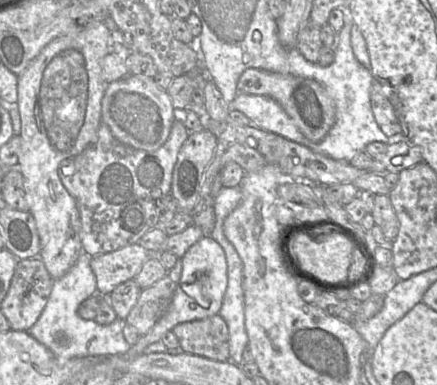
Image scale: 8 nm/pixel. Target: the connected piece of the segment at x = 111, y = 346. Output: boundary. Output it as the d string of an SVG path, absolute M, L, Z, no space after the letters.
M81 252L73 266L62 277L53 280L46 306L28 330L58 359L123 354L131 347L123 335L125 320L116 318L111 324L100 325L95 320L81 318L77 313L80 303L97 293L96 277L90 266L91 258L86 252Z

